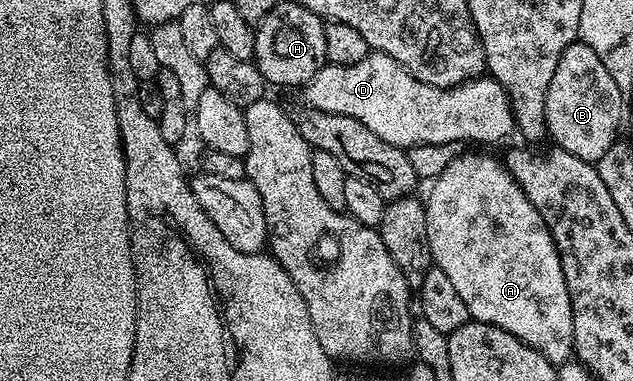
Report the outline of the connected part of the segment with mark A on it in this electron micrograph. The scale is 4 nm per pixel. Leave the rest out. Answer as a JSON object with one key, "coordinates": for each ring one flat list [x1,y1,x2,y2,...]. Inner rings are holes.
{"coordinates":[[489,154,450,157,443,172,432,179,430,186,433,187,424,203,433,266,451,280,463,304,467,304,470,319,511,332,511,336,538,350,548,362,560,364,570,361,574,357,573,313,557,245,543,216,539,216,535,204,527,200,523,188,519,188,504,161]]}

